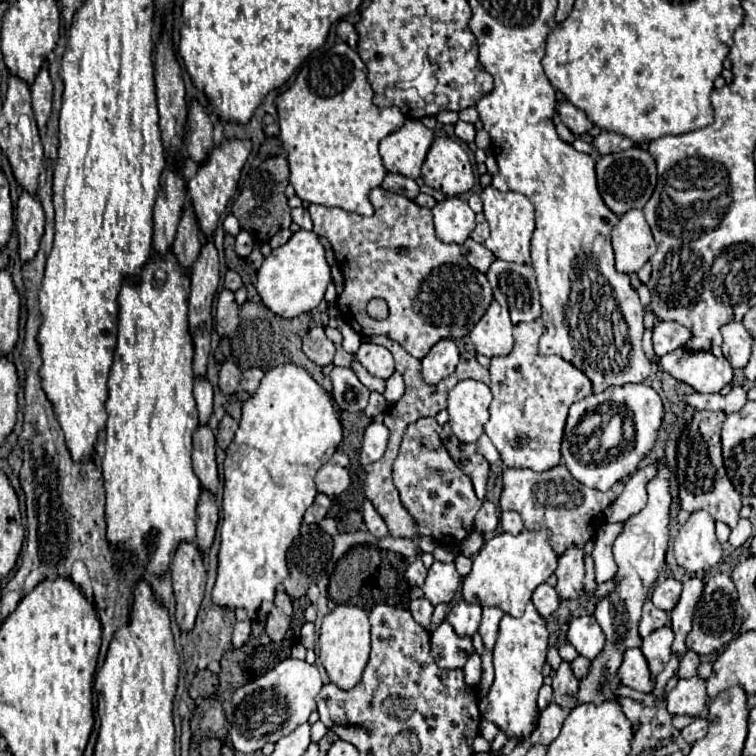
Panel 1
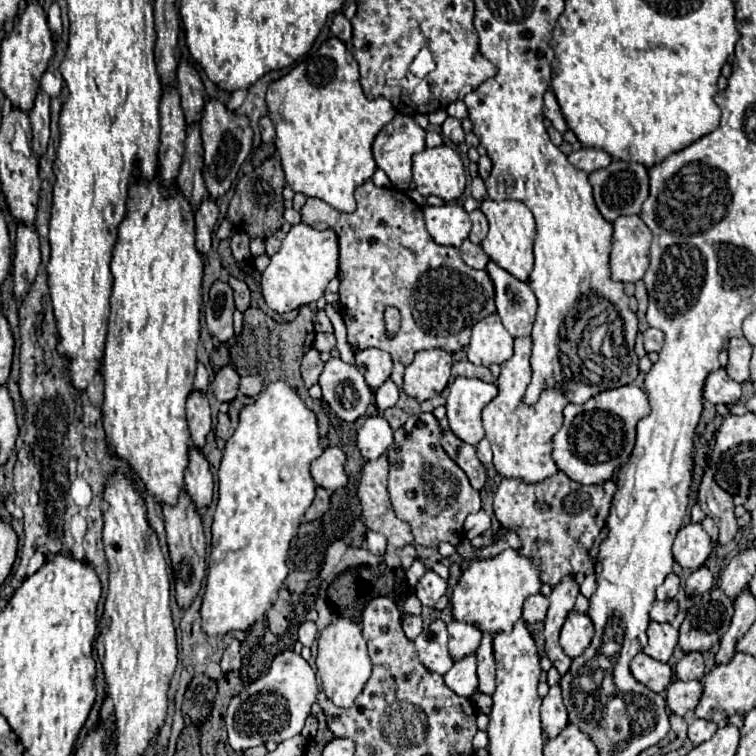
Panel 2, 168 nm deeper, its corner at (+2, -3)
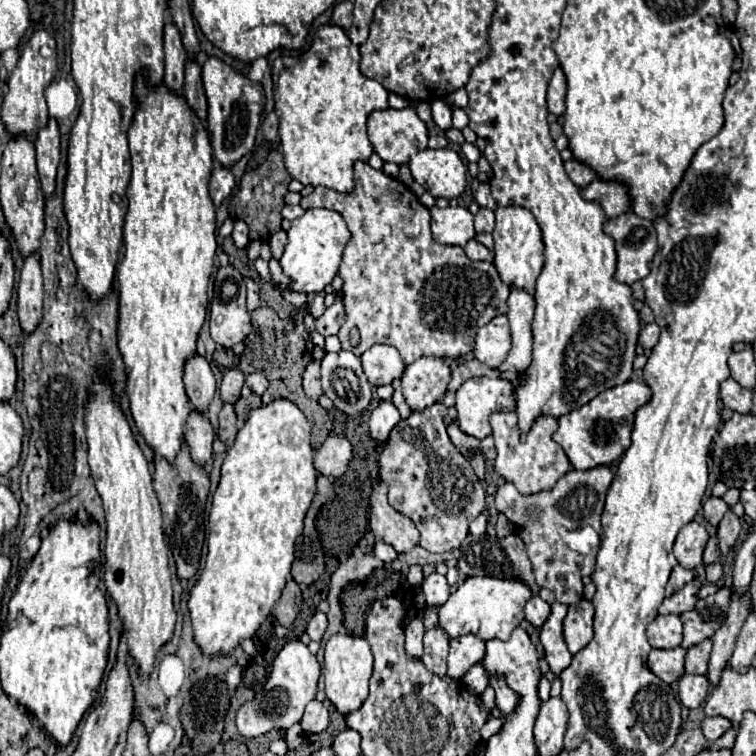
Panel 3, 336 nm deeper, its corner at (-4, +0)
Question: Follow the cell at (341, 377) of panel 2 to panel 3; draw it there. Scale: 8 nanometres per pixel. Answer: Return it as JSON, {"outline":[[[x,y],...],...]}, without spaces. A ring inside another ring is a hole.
{"outline":[[[351,351],[327,353],[321,363],[325,395],[347,415],[361,413],[371,401],[371,385],[361,369],[361,359]]]}

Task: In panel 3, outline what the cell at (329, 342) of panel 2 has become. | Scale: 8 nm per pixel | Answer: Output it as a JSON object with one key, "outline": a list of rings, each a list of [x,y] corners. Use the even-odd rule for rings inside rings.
{"outline":[[[337,297],[337,303],[327,307],[325,313],[317,319],[317,331],[327,337],[327,335],[337,335],[343,325],[343,303],[341,297]]]}

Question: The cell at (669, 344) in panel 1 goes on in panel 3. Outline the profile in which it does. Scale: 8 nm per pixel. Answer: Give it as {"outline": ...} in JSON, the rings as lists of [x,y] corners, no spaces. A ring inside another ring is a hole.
{"outline":[[[655,323],[645,325],[645,327],[641,329],[641,333],[639,333],[639,345],[641,345],[643,349],[651,349],[651,347],[655,347],[657,341],[659,341],[659,327],[657,327]]]}

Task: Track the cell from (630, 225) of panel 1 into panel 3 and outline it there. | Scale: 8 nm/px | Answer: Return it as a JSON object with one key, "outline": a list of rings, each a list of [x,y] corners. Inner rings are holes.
{"outline":[[[627,211],[627,213],[607,221],[605,233],[615,241],[615,251],[617,251],[615,279],[619,283],[627,283],[627,285],[645,279],[651,271],[651,261],[653,261],[653,255],[657,251],[657,233],[655,233],[653,223],[637,217],[633,211]]]}

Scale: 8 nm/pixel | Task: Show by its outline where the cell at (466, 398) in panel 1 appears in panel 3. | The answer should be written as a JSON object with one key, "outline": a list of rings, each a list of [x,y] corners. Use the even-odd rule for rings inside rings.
{"outline":[[[473,377],[471,381],[465,381],[459,389],[457,389],[457,401],[455,407],[459,411],[459,427],[461,431],[465,431],[467,435],[475,437],[475,439],[485,439],[487,435],[491,435],[491,425],[489,425],[489,415],[495,411],[515,411],[517,409],[517,393],[511,381],[505,381],[501,377]]]}

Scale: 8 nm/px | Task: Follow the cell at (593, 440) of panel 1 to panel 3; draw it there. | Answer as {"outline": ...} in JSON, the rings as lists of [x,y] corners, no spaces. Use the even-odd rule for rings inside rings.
{"outline":[[[627,381],[623,385],[605,389],[581,409],[563,415],[559,419],[559,429],[553,433],[553,439],[563,447],[567,459],[575,469],[593,469],[595,465],[607,465],[619,459],[627,451],[627,445],[631,445],[635,411],[649,399],[651,389],[639,381]]]}

